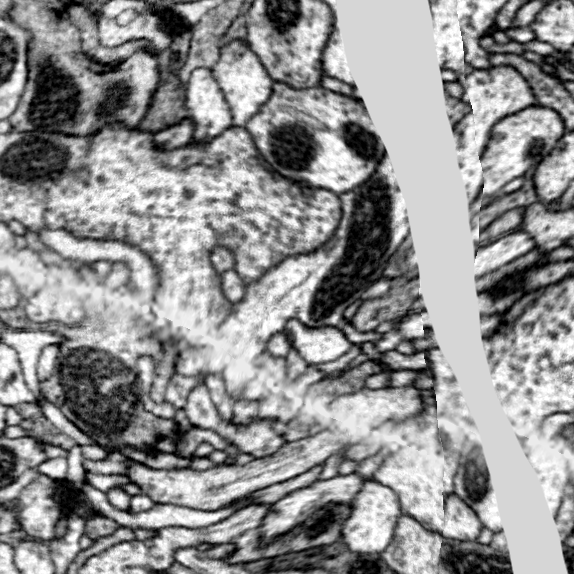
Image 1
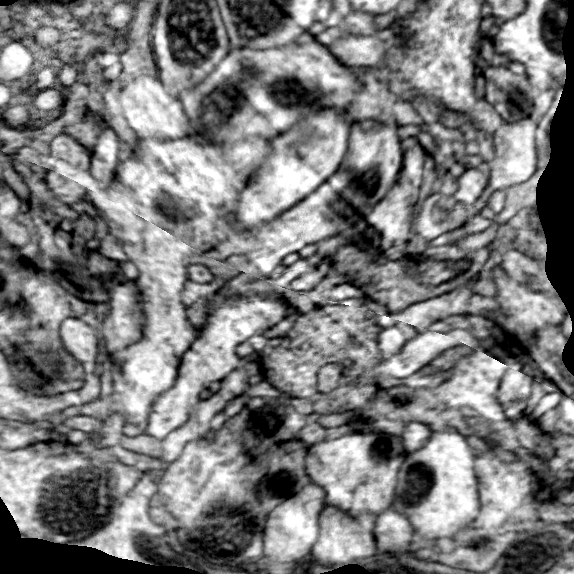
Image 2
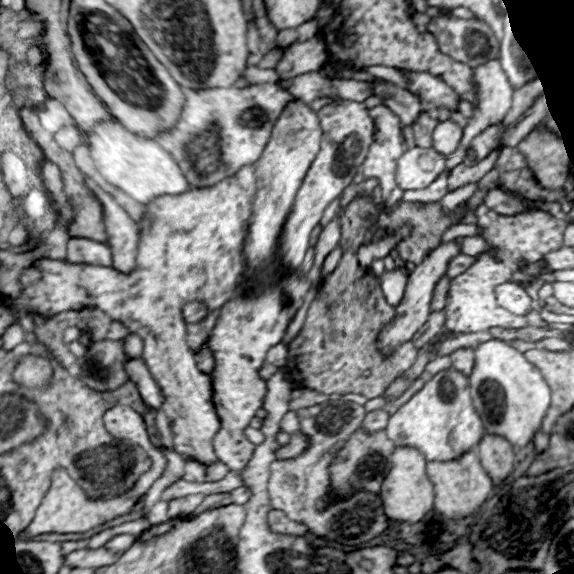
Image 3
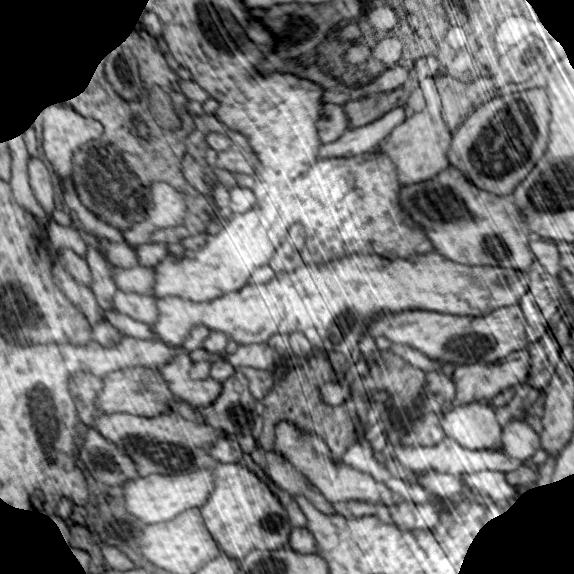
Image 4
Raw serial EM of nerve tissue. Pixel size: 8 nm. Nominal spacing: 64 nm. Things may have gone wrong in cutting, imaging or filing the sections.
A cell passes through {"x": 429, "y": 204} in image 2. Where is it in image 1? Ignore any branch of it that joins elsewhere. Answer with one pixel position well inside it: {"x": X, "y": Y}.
{"x": 496, "y": 255}

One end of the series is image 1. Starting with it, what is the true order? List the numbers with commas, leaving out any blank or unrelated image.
1, 4, 3, 2

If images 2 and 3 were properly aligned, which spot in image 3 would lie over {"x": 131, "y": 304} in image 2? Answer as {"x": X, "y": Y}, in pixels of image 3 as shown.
{"x": 148, "y": 372}

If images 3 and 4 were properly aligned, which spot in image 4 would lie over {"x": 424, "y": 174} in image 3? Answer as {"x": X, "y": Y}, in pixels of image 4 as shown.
{"x": 478, "y": 441}

